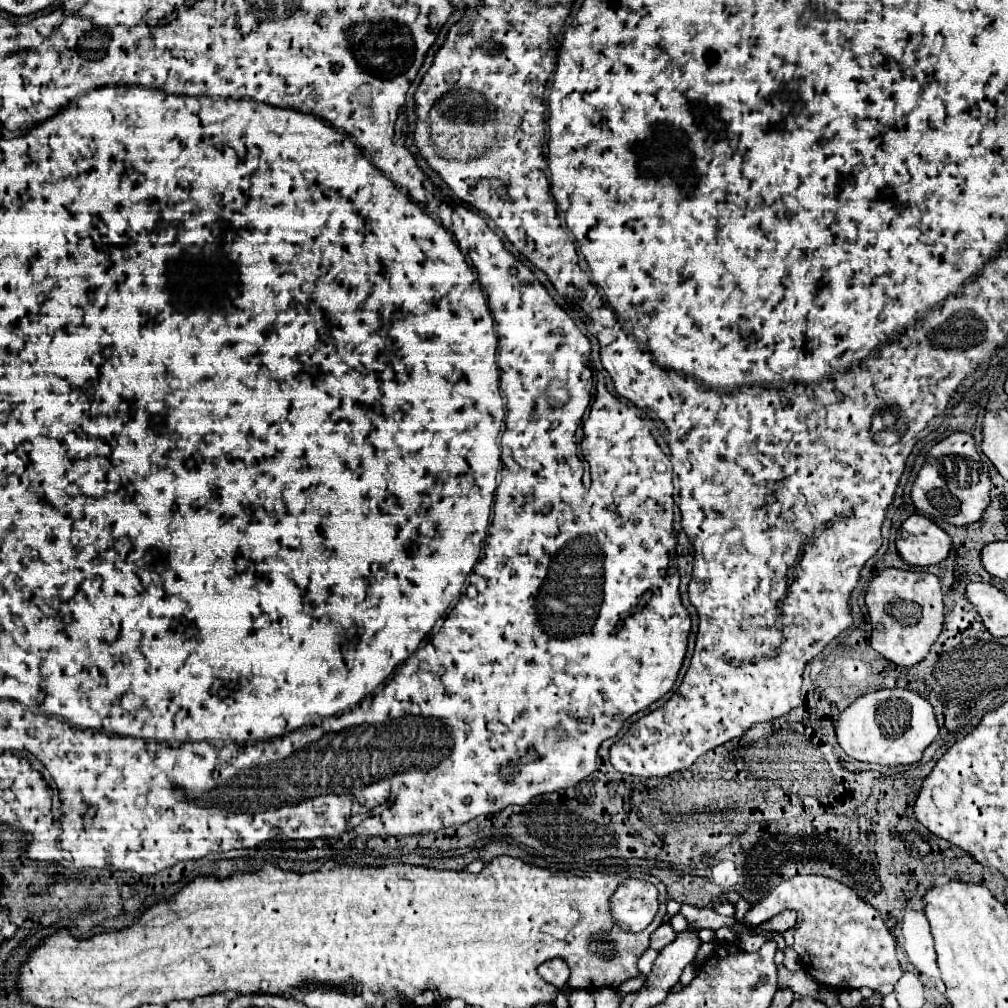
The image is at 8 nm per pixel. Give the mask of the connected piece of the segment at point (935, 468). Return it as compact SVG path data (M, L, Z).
M952 433L944 441L936 443L926 457L926 463L912 485L912 501L934 519L942 519L958 527L976 523L990 505L990 465L992 463L978 449L972 435Z

